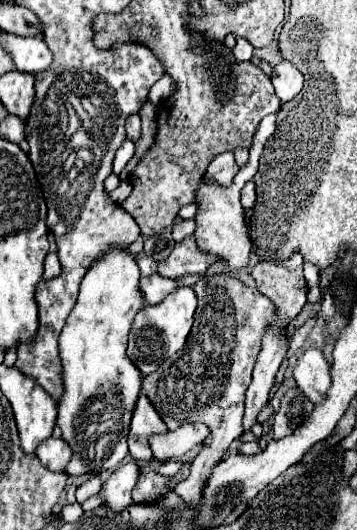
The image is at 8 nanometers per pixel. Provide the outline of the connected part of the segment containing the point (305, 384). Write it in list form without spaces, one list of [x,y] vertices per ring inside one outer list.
[[[308,349],[298,357],[294,379],[300,391],[314,403],[320,405],[326,399],[326,393],[332,385],[330,365],[318,349]]]

